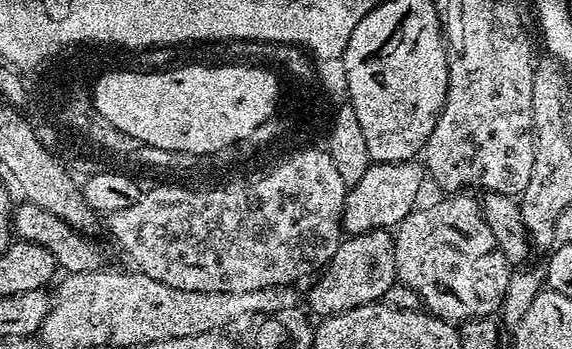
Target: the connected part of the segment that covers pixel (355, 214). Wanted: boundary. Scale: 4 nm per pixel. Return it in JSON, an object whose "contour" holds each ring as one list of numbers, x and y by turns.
{"contour":[[400,162,397,164,371,163,365,170,365,178,361,178,361,182,350,185,347,201,343,203,343,232,348,237,353,237,375,229,394,229,410,212,415,211,420,203,419,191,423,188,423,180,425,184,424,169,420,165,418,168,415,162]]}

